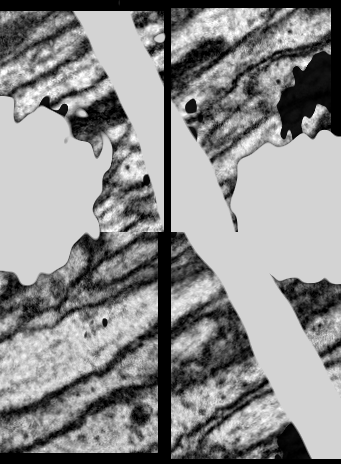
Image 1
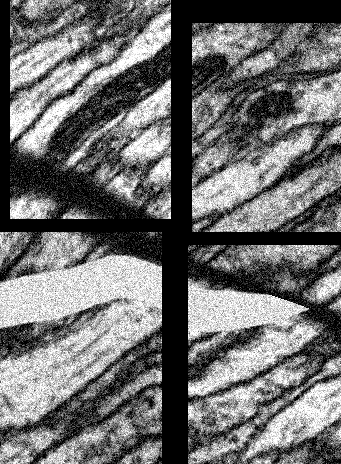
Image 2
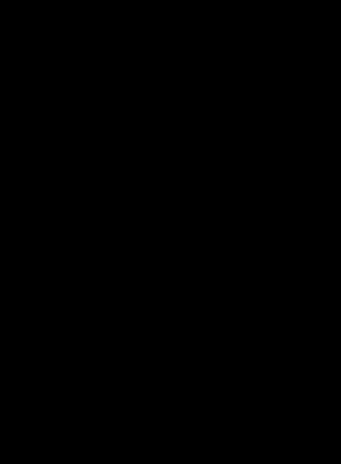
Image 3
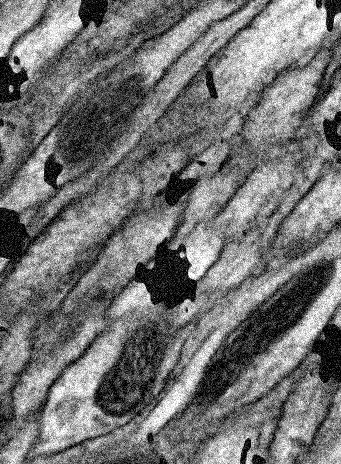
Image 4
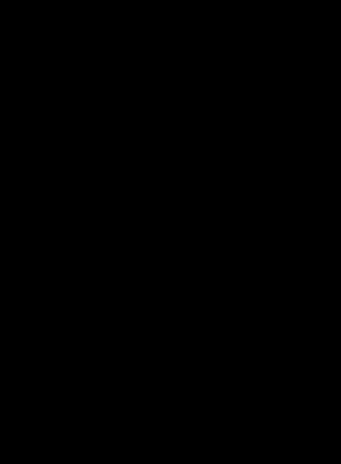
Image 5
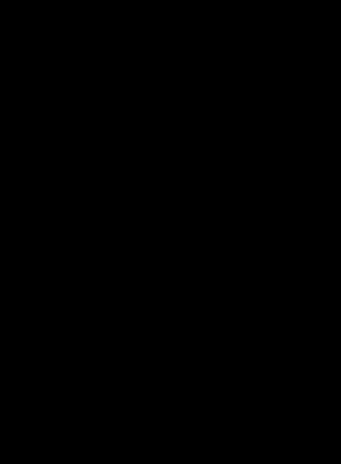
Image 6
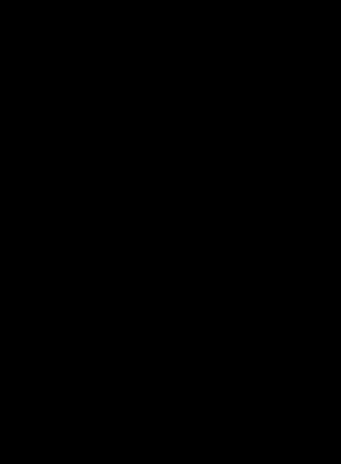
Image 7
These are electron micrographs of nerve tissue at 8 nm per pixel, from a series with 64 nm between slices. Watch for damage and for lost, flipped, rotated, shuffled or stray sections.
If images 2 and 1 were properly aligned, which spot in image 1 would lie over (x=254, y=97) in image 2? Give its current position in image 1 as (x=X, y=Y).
(x=255, y=74)

